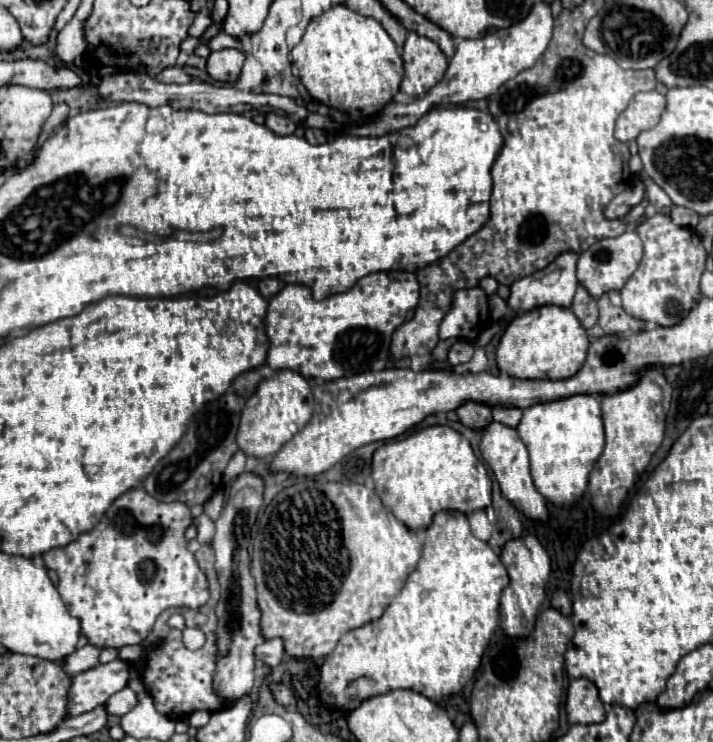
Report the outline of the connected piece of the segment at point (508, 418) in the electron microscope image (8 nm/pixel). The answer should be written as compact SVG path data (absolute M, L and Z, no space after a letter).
M496 407L496 409L492 409L492 417L494 417L494 421L514 429L514 427L518 427L518 423L522 419L522 409L502 409L502 407Z

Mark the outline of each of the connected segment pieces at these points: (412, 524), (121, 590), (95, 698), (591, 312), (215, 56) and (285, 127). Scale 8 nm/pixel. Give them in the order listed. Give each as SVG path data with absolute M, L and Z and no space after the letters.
M434 425L416 431L402 441L382 445L372 459L372 477L376 483L376 493L380 495L382 503L394 513L396 519L400 519L412 531L426 529L432 523L432 517L444 509L454 509L462 511L464 515L470 515L478 509L490 507L490 477L488 473L484 473L484 465L480 465L468 439L454 431L452 427Z
M142 487L126 491L110 505L110 515L102 517L102 521L88 533L82 533L76 543L66 549L56 549L46 553L42 559L48 569L58 573L58 593L66 603L68 611L82 621L82 635L100 649L104 647L126 647L142 643L156 617L168 607L202 607L210 593L208 581L202 569L198 567L194 555L186 547L184 531L192 525L192 515L186 503L158 503L154 501Z
M114 659L106 665L96 665L72 679L70 687L70 715L82 715L94 707L106 703L110 695L118 693L128 685L130 663Z
M582 285L578 287L576 297L574 297L570 309L578 317L578 321L582 323L584 329L592 329L598 323L598 305L596 305L596 299L592 299Z
M222 49L212 51L206 63L206 71L214 81L222 83L234 83L240 77L242 65L244 65L244 53L236 49Z
M268 113L264 125L270 127L270 131L274 131L276 135L292 135L296 129L296 125L288 117L282 117L276 113Z

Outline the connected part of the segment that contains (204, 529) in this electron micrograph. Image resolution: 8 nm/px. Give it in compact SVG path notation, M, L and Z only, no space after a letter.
M202 513L200 517L194 519L194 525L198 529L198 541L202 545L210 545L212 543L212 537L214 537L214 523L212 523L212 519Z

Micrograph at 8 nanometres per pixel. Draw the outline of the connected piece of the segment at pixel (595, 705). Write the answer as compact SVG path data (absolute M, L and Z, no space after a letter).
M588 679L570 681L565 708L570 725L602 723L602 719L606 719L604 703L598 697L598 687L594 687L594 683L590 683Z

